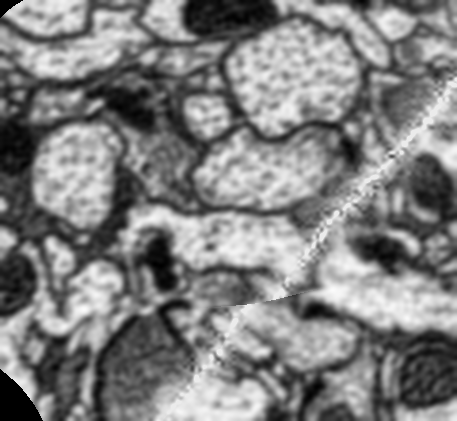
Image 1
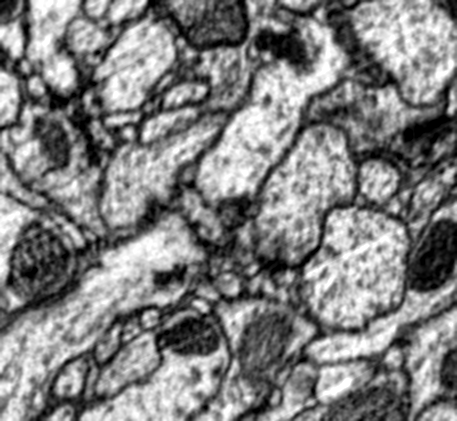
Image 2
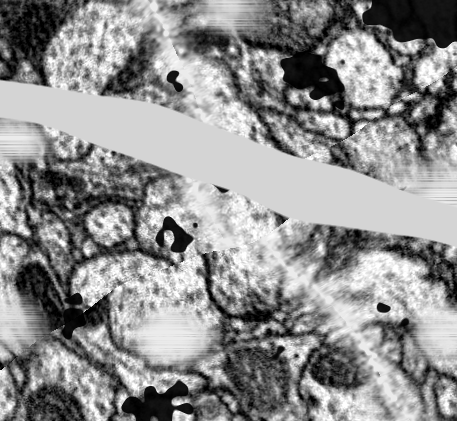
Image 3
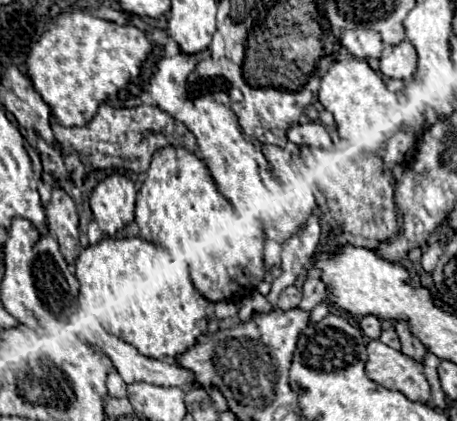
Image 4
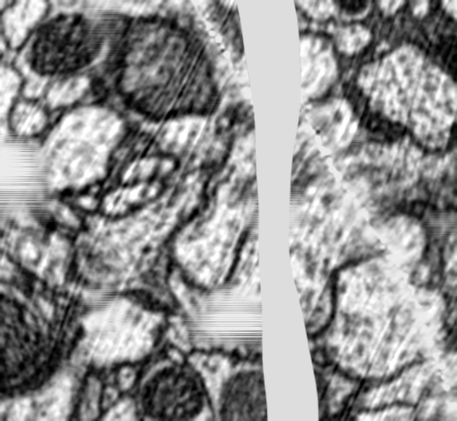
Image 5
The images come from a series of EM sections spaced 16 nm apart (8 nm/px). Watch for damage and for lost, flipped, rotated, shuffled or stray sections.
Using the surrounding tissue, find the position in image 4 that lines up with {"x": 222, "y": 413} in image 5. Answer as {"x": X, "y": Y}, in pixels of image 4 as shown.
{"x": 277, "y": 373}

